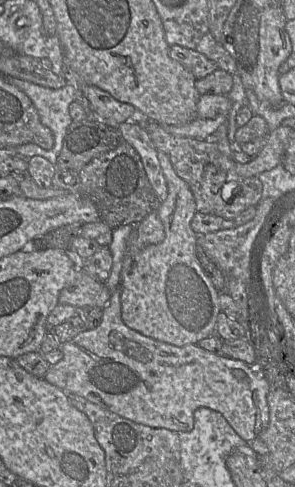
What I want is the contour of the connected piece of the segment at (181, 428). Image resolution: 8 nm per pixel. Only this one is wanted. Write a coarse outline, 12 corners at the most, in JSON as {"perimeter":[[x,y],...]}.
{"perimeter":[[113,291],[44,379],[121,417],[189,432],[269,423],[253,365],[147,337]]}

